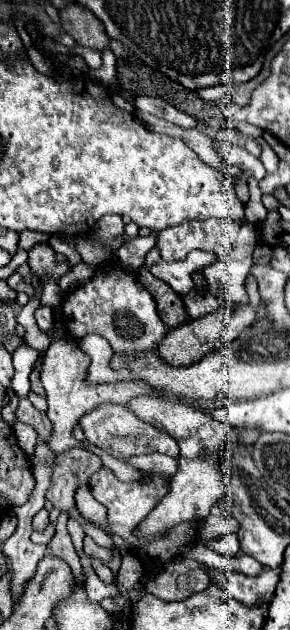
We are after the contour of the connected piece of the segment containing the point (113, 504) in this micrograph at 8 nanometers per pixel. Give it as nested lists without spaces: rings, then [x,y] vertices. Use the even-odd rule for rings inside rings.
[[[102,466],[96,474],[90,476],[90,490],[92,496],[106,506],[108,516],[106,516],[106,528],[102,528],[100,524],[90,522],[90,526],[96,526],[100,530],[112,532],[120,538],[128,538],[128,542],[132,542],[130,546],[136,546],[140,542],[140,536],[136,536],[136,528],[140,526],[140,522],[148,516],[148,512],[154,510],[154,506],[162,500],[162,496],[168,492],[170,488],[170,478],[164,474],[148,474],[142,472],[142,478],[136,482],[122,482],[114,476],[114,472],[108,466]]]

